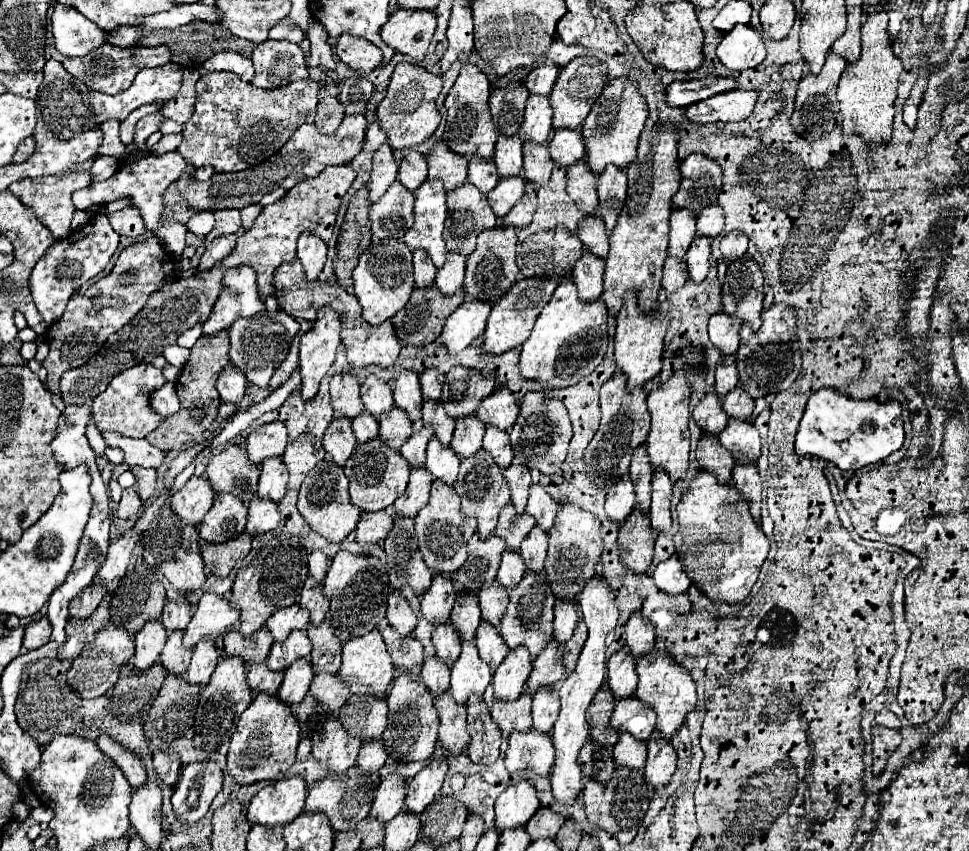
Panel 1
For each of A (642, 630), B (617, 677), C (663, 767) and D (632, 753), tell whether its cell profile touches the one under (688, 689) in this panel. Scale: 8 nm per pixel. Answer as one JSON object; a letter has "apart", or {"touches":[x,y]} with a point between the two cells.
{"A":{"touches":[645,654]},"B":{"touches":[637,677]},"C":{"touches":[662,736]},"D":"apart"}

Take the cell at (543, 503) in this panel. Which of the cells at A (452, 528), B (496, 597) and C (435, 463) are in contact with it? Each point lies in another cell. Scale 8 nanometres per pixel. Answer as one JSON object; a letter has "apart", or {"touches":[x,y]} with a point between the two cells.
{"A":"apart","B":"apart","C":"apart"}

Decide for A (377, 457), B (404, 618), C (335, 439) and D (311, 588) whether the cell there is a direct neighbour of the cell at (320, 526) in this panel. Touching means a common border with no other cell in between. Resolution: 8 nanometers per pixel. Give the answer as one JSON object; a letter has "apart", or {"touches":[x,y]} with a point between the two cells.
{"A":{"touches":[348,492]},"B":"apart","C":{"touches":[334,462]},"D":"apart"}

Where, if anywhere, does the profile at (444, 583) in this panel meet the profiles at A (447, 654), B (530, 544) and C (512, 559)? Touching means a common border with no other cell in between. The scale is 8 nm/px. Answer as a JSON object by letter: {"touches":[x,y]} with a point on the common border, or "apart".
{"A":{"touches":[442,623]},"B":"apart","C":"apart"}

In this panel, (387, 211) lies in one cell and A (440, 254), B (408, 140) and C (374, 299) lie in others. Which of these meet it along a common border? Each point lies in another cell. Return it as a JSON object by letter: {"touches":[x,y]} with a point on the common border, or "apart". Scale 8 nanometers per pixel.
{"A":{"touches":[412,216]},"B":"apart","C":{"touches":[387,238]}}

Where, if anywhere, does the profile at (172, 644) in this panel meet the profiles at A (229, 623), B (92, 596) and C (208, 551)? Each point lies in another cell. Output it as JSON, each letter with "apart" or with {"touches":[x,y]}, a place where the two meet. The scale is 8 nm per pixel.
{"A":{"touches":[183,643]},"B":"apart","C":"apart"}

